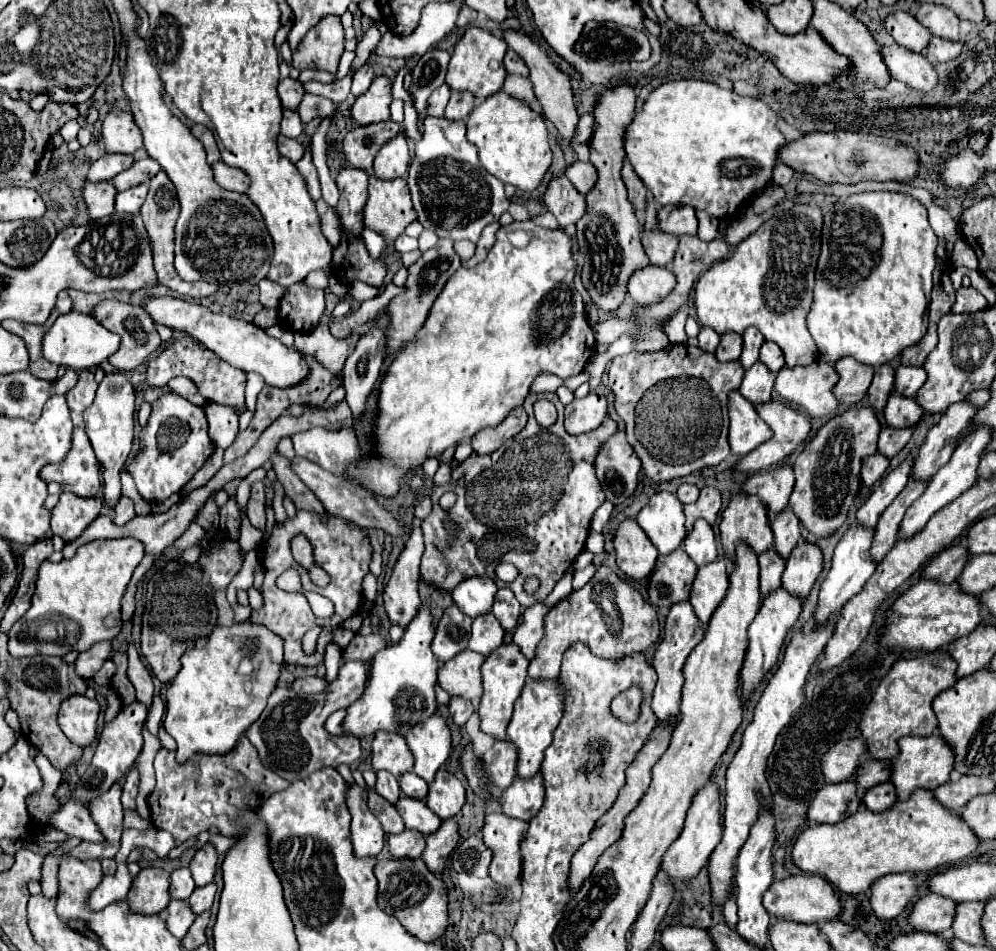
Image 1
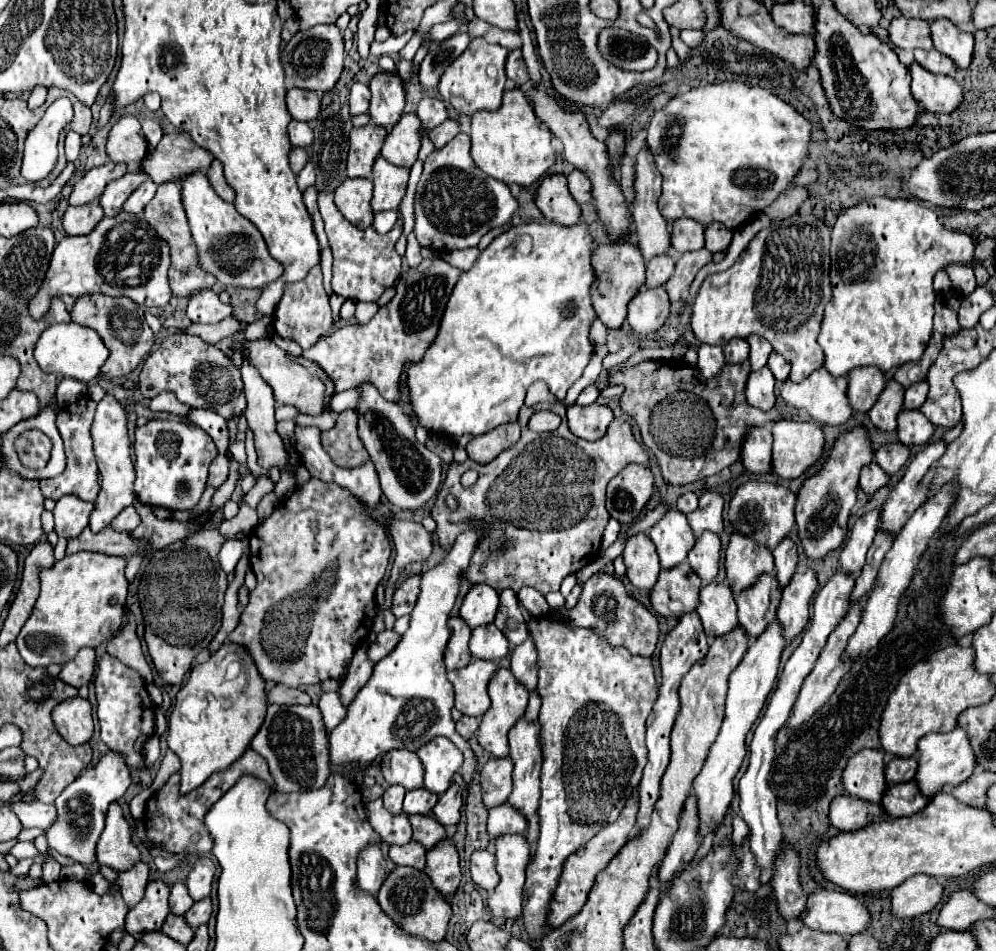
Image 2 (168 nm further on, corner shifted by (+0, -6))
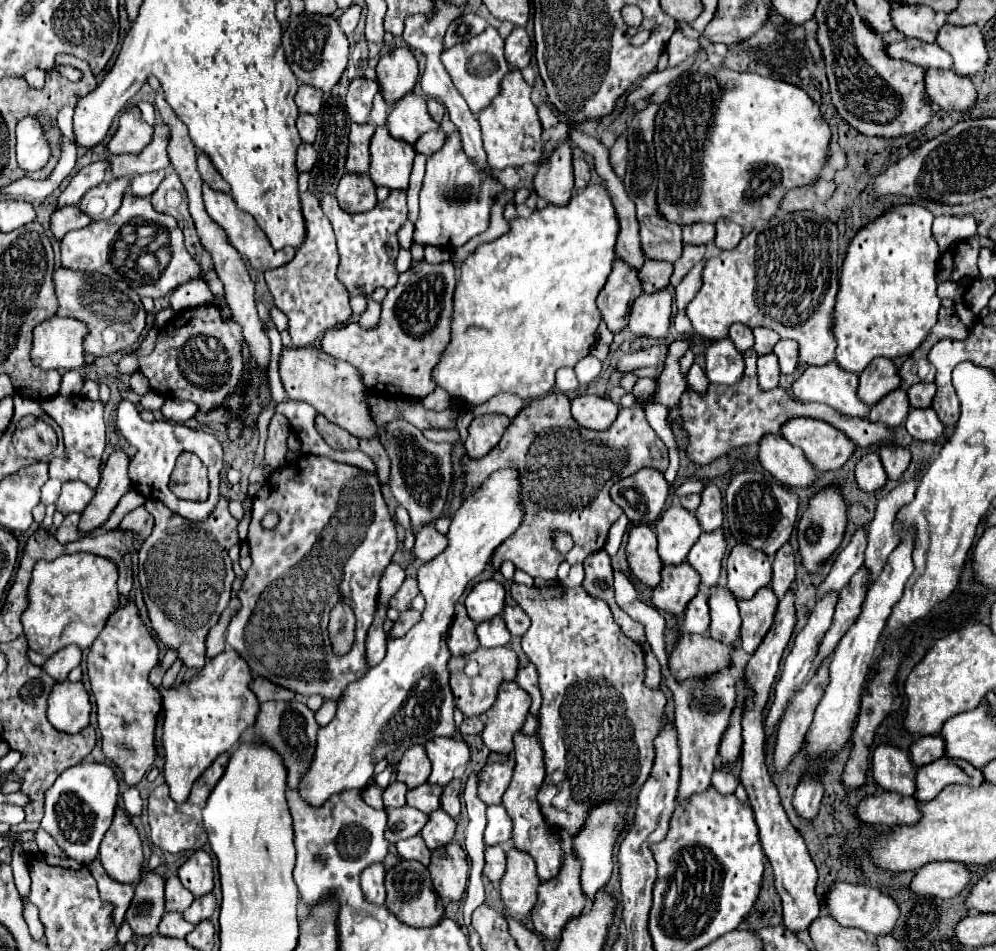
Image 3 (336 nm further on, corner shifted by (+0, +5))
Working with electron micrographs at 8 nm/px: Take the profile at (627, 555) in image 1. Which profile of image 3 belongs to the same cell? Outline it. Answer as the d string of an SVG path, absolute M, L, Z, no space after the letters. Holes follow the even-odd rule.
M638 524L628 532L626 556L632 574L640 582L644 582L650 588L654 588L660 582L662 560L656 552L656 534L650 526Z

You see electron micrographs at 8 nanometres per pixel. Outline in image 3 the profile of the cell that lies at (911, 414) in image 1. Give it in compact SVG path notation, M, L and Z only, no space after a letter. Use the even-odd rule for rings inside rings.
M912 408L906 418L906 430L914 440L936 442L944 436L944 424L932 408Z

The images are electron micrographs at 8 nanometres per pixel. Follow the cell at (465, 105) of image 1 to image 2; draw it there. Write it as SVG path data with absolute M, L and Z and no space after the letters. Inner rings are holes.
M446 119L442 125L438 125L430 131L430 139L434 141L434 147L444 147L458 133L460 133L460 123L456 119Z

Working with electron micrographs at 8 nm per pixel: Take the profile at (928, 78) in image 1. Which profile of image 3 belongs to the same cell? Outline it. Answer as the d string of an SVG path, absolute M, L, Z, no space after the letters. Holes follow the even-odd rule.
M928 70L926 92L942 110L966 112L976 104L976 88L970 78L958 76L954 70Z

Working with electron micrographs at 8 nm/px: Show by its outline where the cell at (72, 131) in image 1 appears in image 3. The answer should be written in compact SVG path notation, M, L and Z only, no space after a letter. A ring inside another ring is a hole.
M66 106L66 108L62 108L58 112L58 128L60 128L60 132L66 138L74 140L74 134L72 134L72 112L74 112L74 108L70 108L70 106Z

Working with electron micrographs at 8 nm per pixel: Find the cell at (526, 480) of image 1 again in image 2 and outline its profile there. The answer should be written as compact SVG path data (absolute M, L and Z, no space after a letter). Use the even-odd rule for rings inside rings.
M538 403L534 407L524 405L518 417L522 437L516 445L502 451L486 465L466 459L464 463L452 463L448 467L446 479L432 507L436 537L438 545L448 553L460 531L482 521L482 565L470 565L464 575L472 585L488 583L490 579L488 585L498 591L510 587L518 593L520 587L528 585L542 595L548 595L560 589L566 575L580 571L590 563L590 559L594 561L598 557L602 531L610 519L604 507L606 485L626 463L646 465L648 453L634 439L632 427L622 419L614 419L602 439L582 441L570 433L564 413L562 403ZM538 409L558 413L562 417L562 425L554 433L532 433L528 429L528 419ZM468 469L478 471L478 481L470 489L464 489L460 485L460 477ZM448 493L460 499L460 507L454 513L444 505L444 497Z

